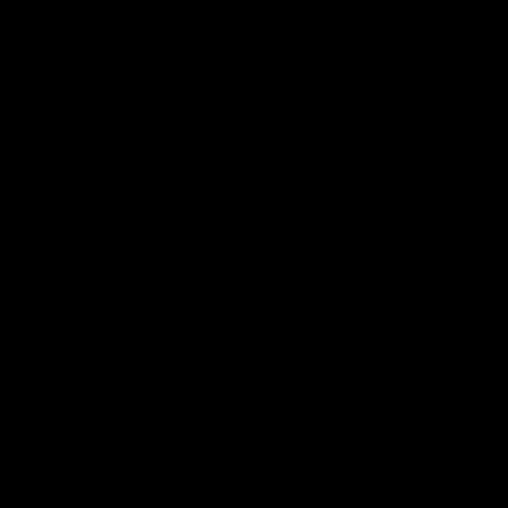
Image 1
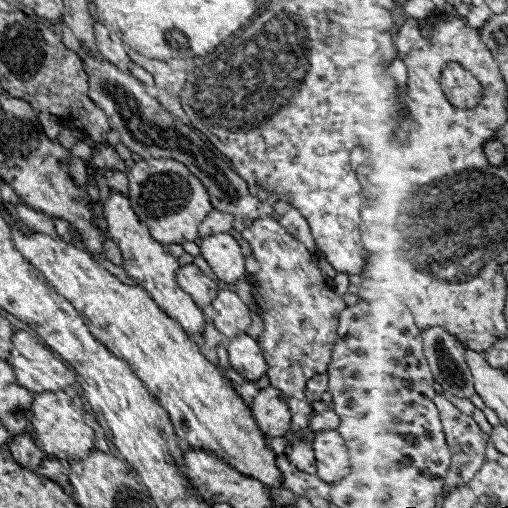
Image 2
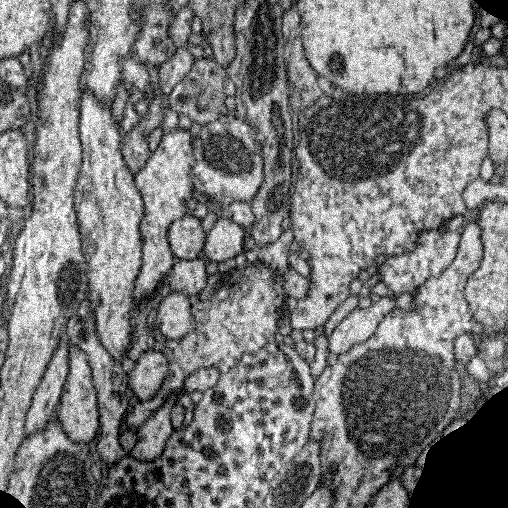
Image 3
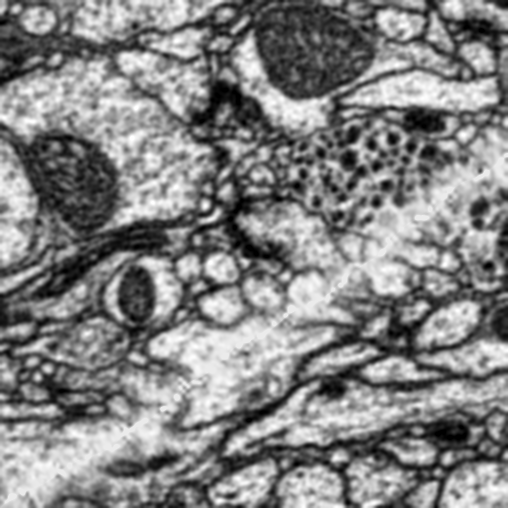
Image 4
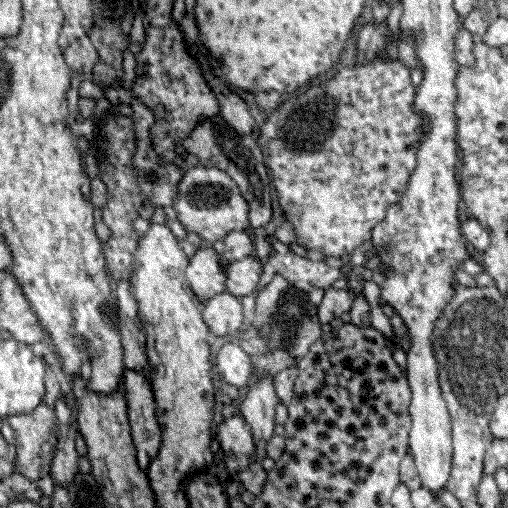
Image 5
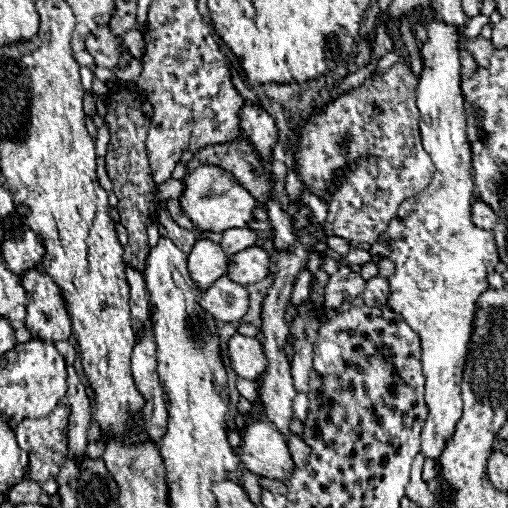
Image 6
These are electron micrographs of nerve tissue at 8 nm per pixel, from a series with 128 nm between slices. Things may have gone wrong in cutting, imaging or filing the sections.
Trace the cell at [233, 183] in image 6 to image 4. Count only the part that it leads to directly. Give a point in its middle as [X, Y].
[144, 292]

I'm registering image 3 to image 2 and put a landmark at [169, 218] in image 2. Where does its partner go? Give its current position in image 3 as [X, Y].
[213, 173]

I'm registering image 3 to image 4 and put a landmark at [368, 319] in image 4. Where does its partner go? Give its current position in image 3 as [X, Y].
[121, 342]

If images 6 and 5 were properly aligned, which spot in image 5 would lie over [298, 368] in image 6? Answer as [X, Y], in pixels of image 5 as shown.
[284, 373]

